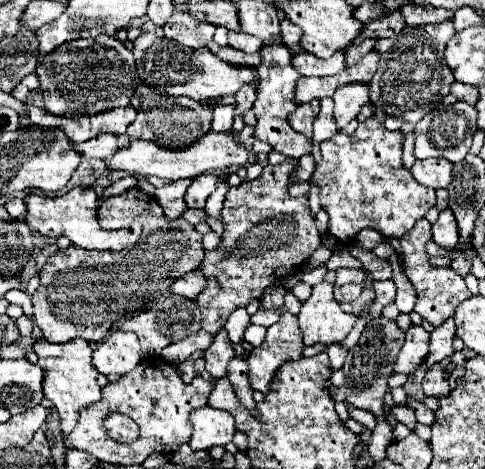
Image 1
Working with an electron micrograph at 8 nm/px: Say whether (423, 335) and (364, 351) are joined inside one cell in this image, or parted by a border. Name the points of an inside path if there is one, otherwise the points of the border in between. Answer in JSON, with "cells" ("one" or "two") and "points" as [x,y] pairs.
{"cells":"two","points":[[394,373],[392,371],[392,361],[395,361],[395,358],[399,355],[400,349],[402,348],[403,342],[405,341],[405,331]]}

